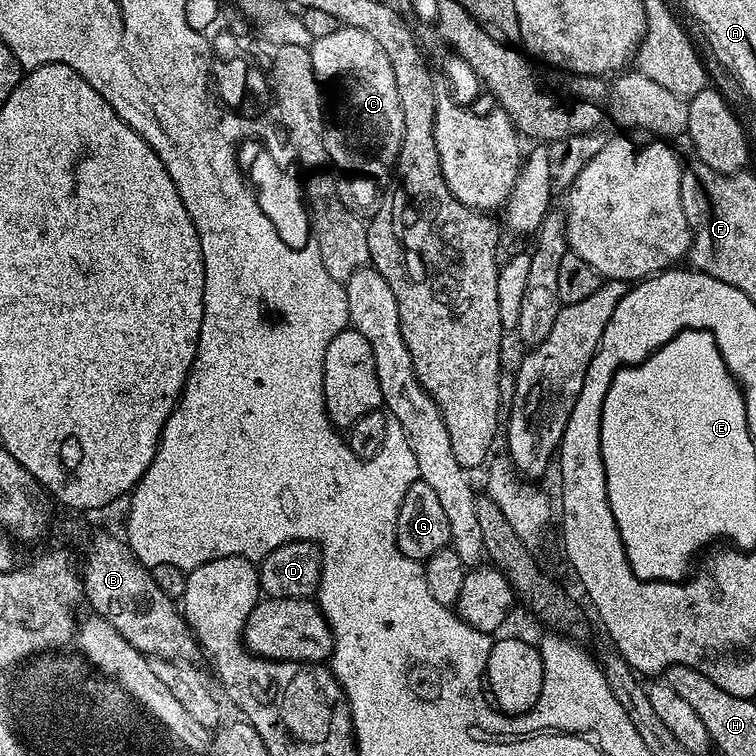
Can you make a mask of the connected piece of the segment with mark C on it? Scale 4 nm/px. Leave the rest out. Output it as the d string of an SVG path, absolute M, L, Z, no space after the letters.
M342 26L334 34L329 34L327 38L318 38L313 40L310 45L312 61L314 62L314 74L321 85L328 86L333 84L336 92L340 95L340 109L336 112L336 121L329 123L326 128L326 139L328 141L328 158L334 165L345 168L348 172L361 172L364 176L384 176L387 172L391 173L396 167L396 160L400 157L400 147L402 146L402 134L404 133L404 123L402 122L402 102L398 102L398 86L394 86L394 66L390 66L390 58L386 58L386 50L382 50L382 46L378 46L378 42L374 42L374 38L370 38L370 34L366 34L357 28L349 28Z

